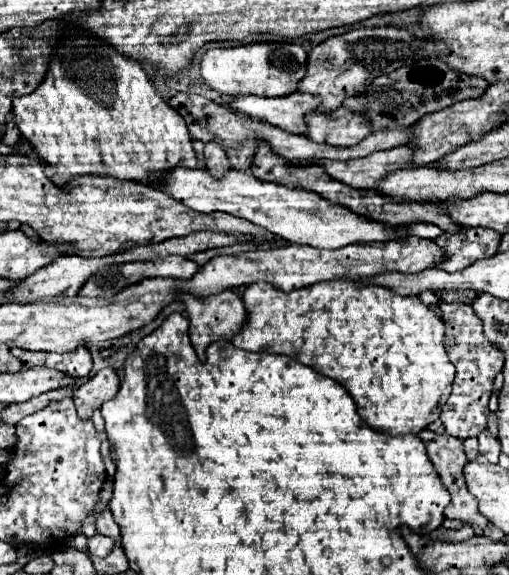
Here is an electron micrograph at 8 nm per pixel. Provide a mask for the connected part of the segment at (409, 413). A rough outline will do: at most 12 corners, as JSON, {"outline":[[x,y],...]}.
{"outline":[[246,288],[236,348],[334,378],[374,430],[438,420],[454,364],[418,296]]}

